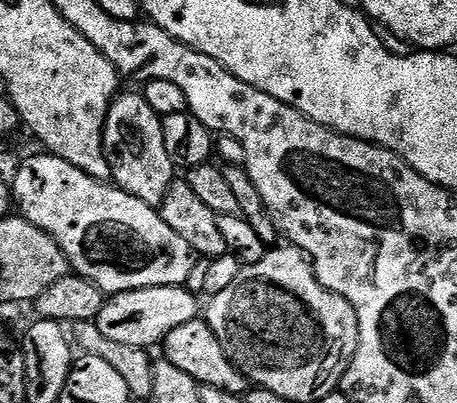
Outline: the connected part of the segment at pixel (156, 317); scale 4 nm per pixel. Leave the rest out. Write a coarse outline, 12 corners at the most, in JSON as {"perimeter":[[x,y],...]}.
{"perimeter":[[171,285],[115,294],[96,326],[151,350],[197,320],[196,297]]}

